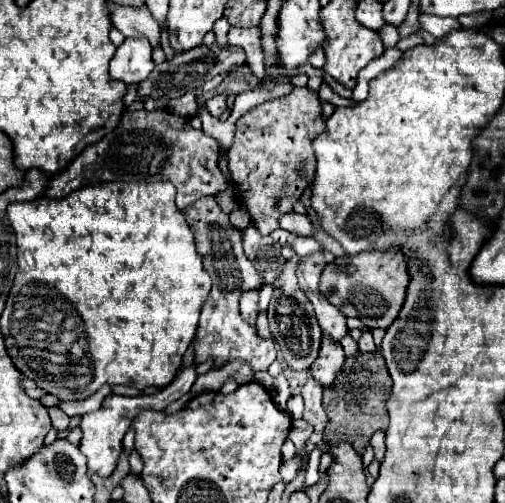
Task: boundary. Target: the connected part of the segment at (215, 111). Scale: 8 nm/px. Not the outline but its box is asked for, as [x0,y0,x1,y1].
[204,94,226,118]

